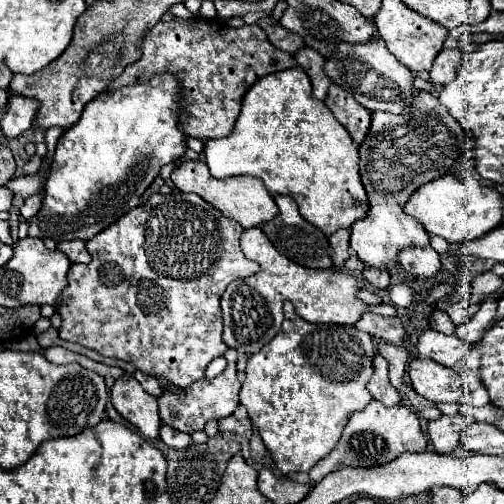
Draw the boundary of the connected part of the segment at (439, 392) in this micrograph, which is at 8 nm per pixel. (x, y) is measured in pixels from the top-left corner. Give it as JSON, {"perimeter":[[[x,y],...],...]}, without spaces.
{"perimeter":[[[416,357],[408,365],[408,377],[418,395],[432,403],[458,403],[462,397],[462,379],[456,369]]]}

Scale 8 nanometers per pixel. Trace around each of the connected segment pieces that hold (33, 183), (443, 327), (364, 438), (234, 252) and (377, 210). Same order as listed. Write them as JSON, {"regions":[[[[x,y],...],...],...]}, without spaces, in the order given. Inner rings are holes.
{"regions":[[[[28,175],[28,177],[16,177],[6,187],[14,193],[14,199],[28,199],[30,195],[38,193],[44,185],[44,177],[40,175]]],[[[436,309],[434,315],[430,317],[428,327],[434,329],[434,331],[440,331],[440,333],[454,333],[454,331],[456,331],[454,323],[450,321],[450,317],[448,317],[444,311],[438,311],[438,309]]],[[[370,401],[366,405],[366,409],[350,415],[350,419],[344,427],[344,433],[342,433],[340,441],[336,443],[336,447],[330,451],[330,455],[320,459],[308,471],[308,477],[312,479],[312,483],[320,483],[334,469],[340,469],[340,467],[374,467],[374,465],[390,463],[406,451],[420,453],[426,449],[426,445],[428,445],[428,439],[422,433],[420,421],[418,421],[414,411],[410,411],[404,405],[386,407],[378,401]]],[[[172,193],[166,197],[166,203],[162,205],[140,205],[136,209],[132,209],[130,213],[126,213],[124,217],[120,217],[114,225],[110,225],[108,229],[104,229],[102,233],[98,233],[96,237],[92,237],[90,241],[86,241],[86,249],[92,255],[92,261],[88,265],[72,265],[68,269],[68,289],[64,289],[58,297],[56,303],[56,313],[60,313],[62,317],[62,327],[60,327],[60,337],[66,341],[74,341],[80,343],[88,349],[98,351],[104,357],[116,357],[128,363],[134,363],[136,369],[140,369],[142,373],[148,373],[152,377],[164,377],[168,383],[176,385],[176,387],[190,387],[194,381],[204,377],[206,365],[216,359],[222,357],[228,349],[228,345],[222,341],[222,315],[220,315],[220,297],[226,291],[226,287],[236,281],[236,279],[246,279],[254,273],[258,273],[260,265],[256,261],[250,261],[244,257],[242,249],[240,249],[240,235],[244,233],[242,225],[234,223],[232,219],[222,217],[222,213],[218,209],[214,209],[210,203],[206,203],[202,197],[194,195],[194,193]],[[146,227],[148,227],[148,257],[146,257]]],[[[416,91],[408,111],[402,111],[400,115],[372,111],[370,131],[358,147],[358,169],[370,209],[362,221],[352,225],[350,235],[350,247],[364,265],[388,269],[398,261],[400,249],[410,245],[428,245],[428,233],[422,225],[418,225],[418,221],[414,221],[414,217],[402,211],[402,205],[426,181],[434,181],[444,175],[456,175],[460,179],[478,177],[474,161],[470,159],[472,149],[472,137],[464,133],[462,125],[428,91]]]]}

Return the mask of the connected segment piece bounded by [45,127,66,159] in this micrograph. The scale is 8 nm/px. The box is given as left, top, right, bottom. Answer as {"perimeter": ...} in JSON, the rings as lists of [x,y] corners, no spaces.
{"perimeter":[[[52,127],[45,132],[45,143],[48,148],[47,157],[50,157],[50,159],[54,157],[58,140],[65,130],[66,128],[62,127]]]}

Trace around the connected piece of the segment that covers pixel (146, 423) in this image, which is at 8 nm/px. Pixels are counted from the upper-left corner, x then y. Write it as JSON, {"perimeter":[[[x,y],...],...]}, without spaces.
{"perimeter":[[[126,373],[126,377],[118,379],[110,391],[110,399],[114,409],[130,421],[140,433],[148,439],[156,439],[160,431],[160,415],[156,397],[148,395],[140,383]]]}

